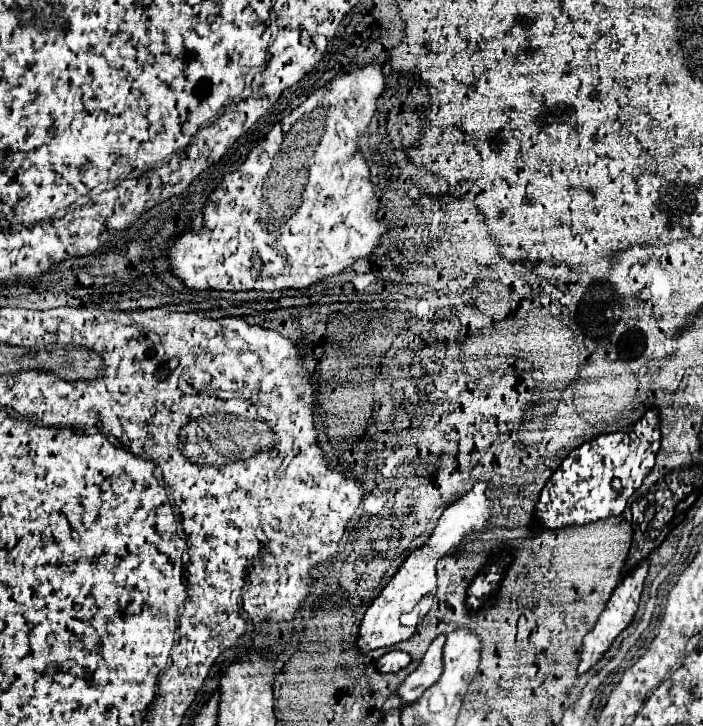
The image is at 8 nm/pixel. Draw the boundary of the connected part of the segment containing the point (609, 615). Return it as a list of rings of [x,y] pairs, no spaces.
[[[649,560],[641,562],[641,566],[637,566],[637,570],[631,570],[619,584],[617,588],[613,590],[609,602],[607,602],[607,608],[603,610],[603,614],[599,616],[595,628],[583,638],[583,650],[581,650],[581,662],[579,662],[579,668],[577,668],[577,674],[585,674],[589,672],[603,656],[605,652],[611,648],[613,640],[633,622],[635,614],[637,614],[637,608],[639,608],[639,600],[641,600],[641,594],[643,594],[643,586],[645,586],[645,578],[647,578],[647,570],[649,570]]]

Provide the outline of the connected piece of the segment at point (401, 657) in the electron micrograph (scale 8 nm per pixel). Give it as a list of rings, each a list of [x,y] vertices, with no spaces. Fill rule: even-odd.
[[[391,650],[391,652],[383,654],[383,656],[375,662],[375,666],[377,666],[379,672],[399,672],[399,670],[405,668],[409,662],[411,662],[409,654],[399,652],[399,650]]]

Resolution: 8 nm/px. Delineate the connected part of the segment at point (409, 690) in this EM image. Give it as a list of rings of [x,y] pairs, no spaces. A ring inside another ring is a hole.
[[[437,636],[431,642],[431,646],[429,646],[427,654],[423,656],[421,664],[417,666],[417,670],[413,670],[403,680],[403,684],[397,688],[395,694],[403,700],[403,706],[415,702],[441,676],[441,672],[443,672],[443,644],[445,644],[445,636]]]

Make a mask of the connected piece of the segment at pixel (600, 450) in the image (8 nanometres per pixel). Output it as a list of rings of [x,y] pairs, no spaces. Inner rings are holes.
[[[649,408],[641,420],[631,426],[597,436],[583,446],[575,448],[563,460],[550,480],[545,484],[541,498],[535,506],[535,526],[557,530],[565,526],[581,526],[589,522],[597,522],[609,516],[619,516],[625,510],[629,496],[641,486],[643,478],[655,466],[655,456],[661,448],[661,430],[659,430],[659,412]],[[641,436],[641,440],[639,440]],[[613,478],[621,480],[621,490],[613,490]],[[581,494],[583,498],[575,498]]]

